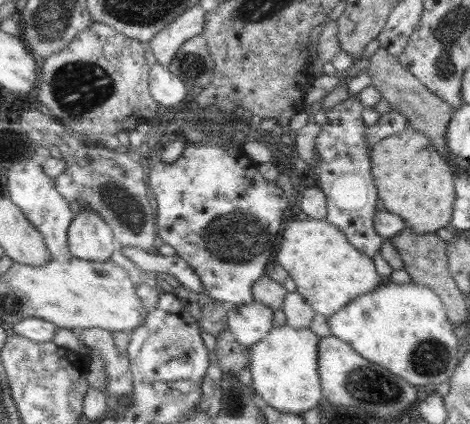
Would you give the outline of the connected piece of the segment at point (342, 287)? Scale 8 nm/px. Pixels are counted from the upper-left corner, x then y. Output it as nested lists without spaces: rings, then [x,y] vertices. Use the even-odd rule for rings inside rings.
[[[294,220],[284,230],[276,260],[292,275],[298,293],[312,305],[315,313],[329,317],[356,297],[380,285],[374,261],[352,246],[346,235],[324,220]]]

